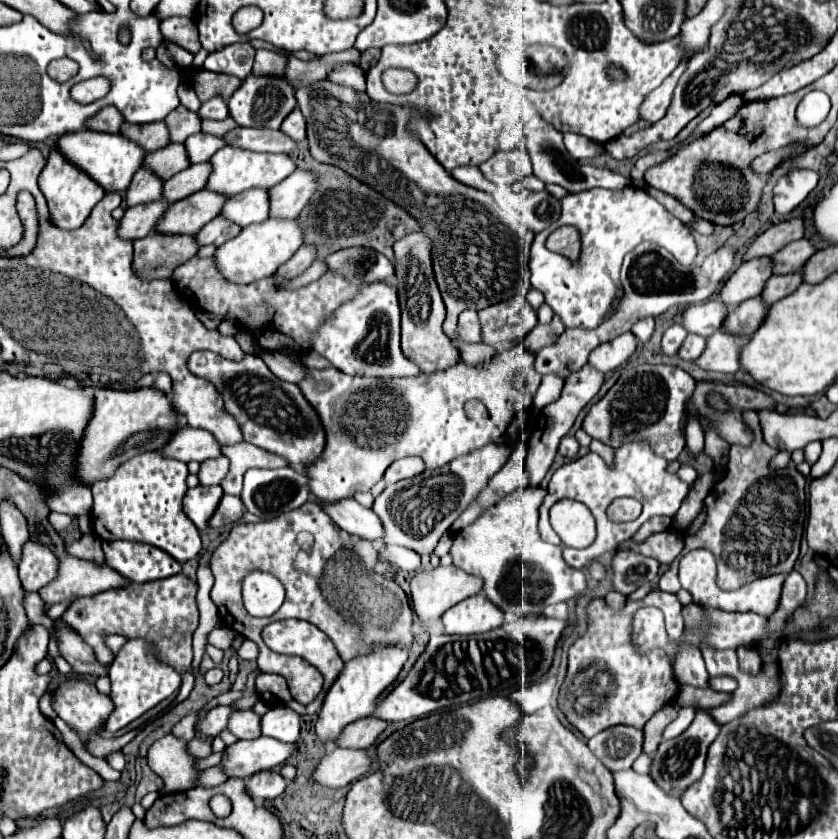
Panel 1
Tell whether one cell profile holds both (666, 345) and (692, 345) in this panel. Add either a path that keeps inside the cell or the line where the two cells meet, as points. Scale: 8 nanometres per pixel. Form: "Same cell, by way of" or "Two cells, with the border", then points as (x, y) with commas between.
Two cells, with the border (677, 355), (677, 352), (679, 351), (679, 348), (681, 347), (683, 340), (685, 340), (688, 334)

